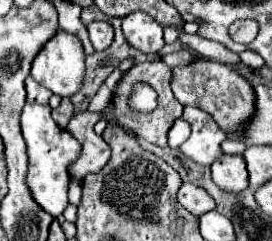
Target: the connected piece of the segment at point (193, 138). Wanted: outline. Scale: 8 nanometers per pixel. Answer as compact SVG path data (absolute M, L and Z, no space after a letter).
M185 106L182 118L191 126L189 139L180 146L182 154L198 165L210 167L222 155L220 145L228 135L208 113L198 107Z

